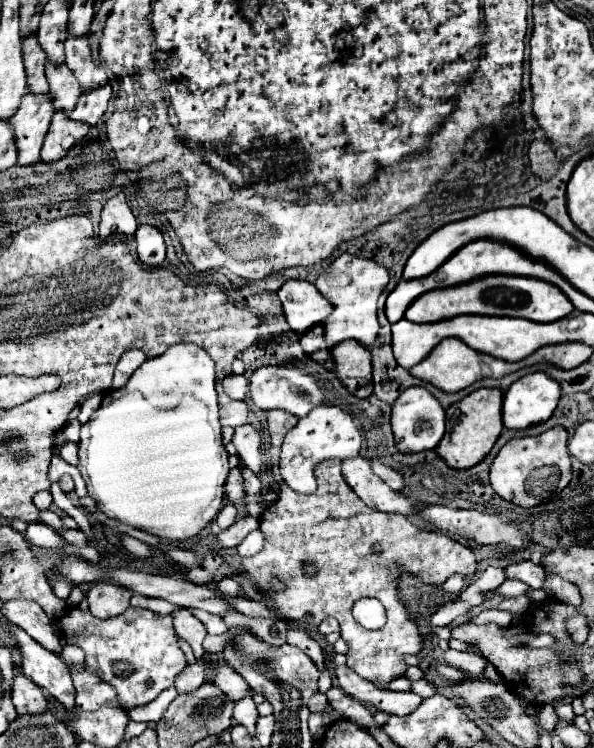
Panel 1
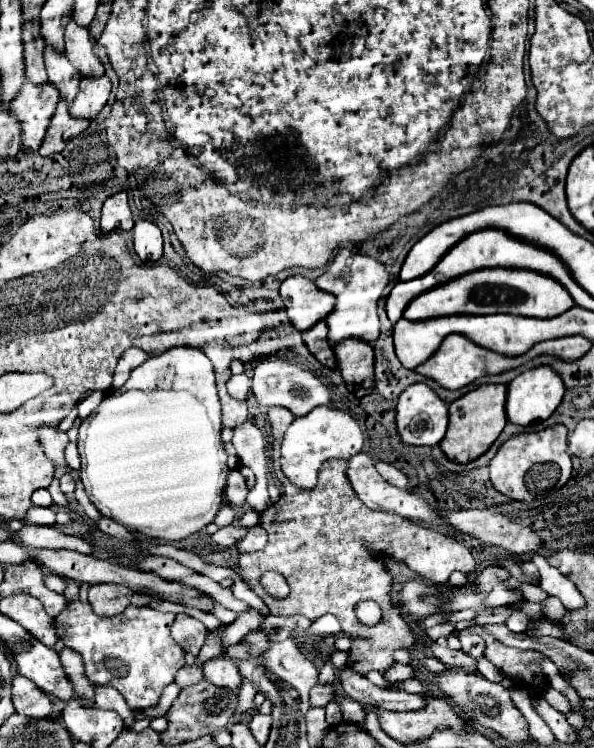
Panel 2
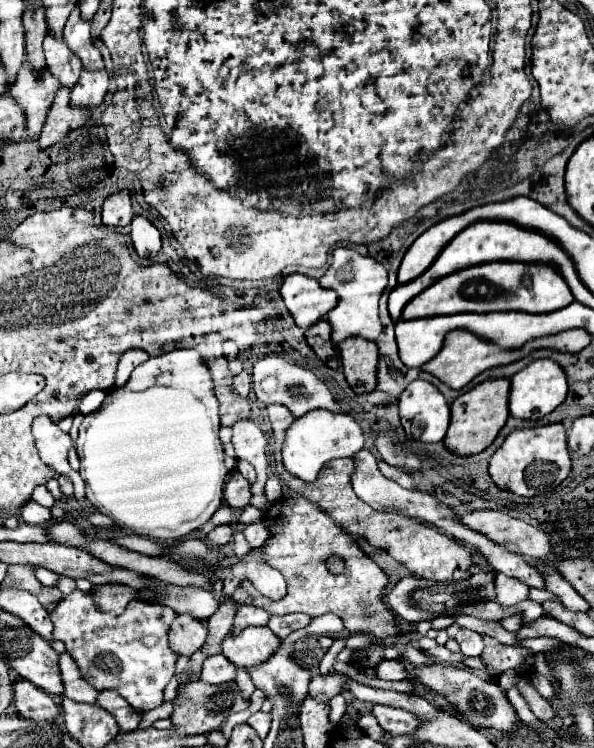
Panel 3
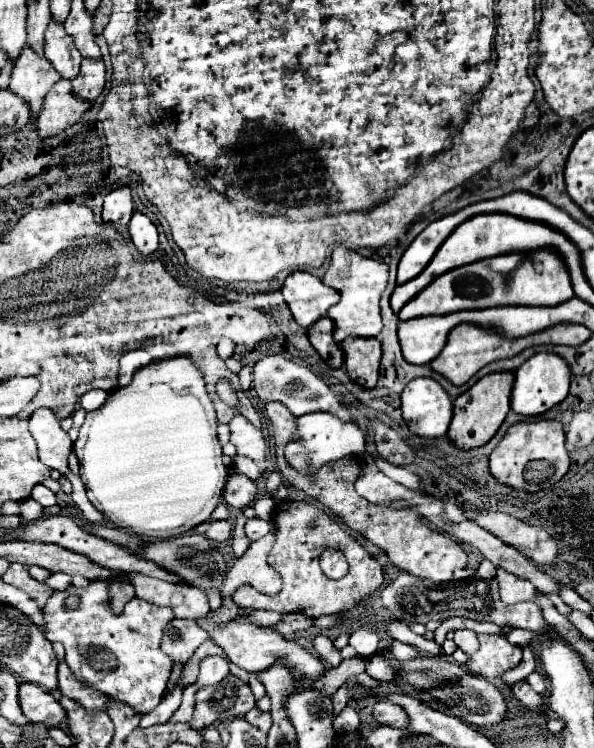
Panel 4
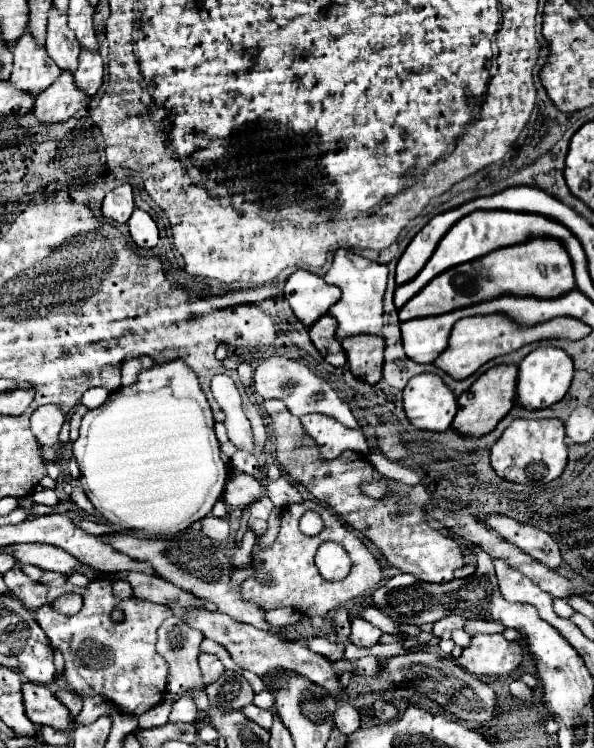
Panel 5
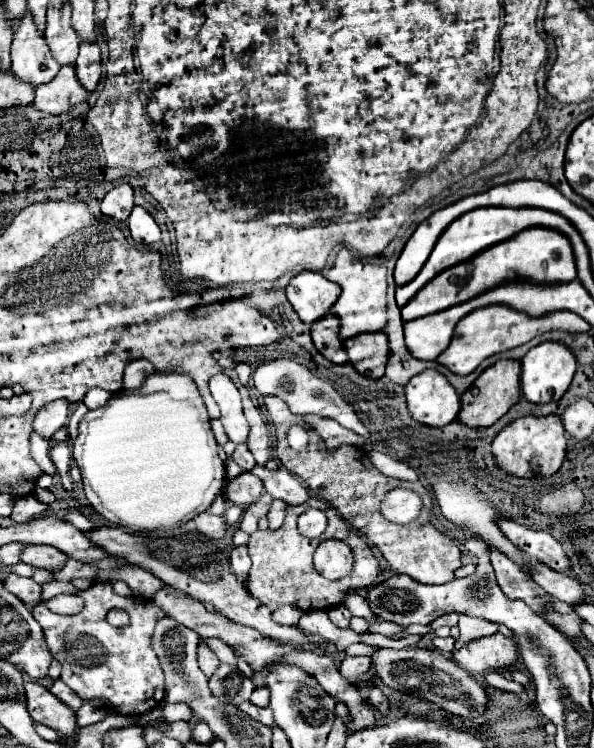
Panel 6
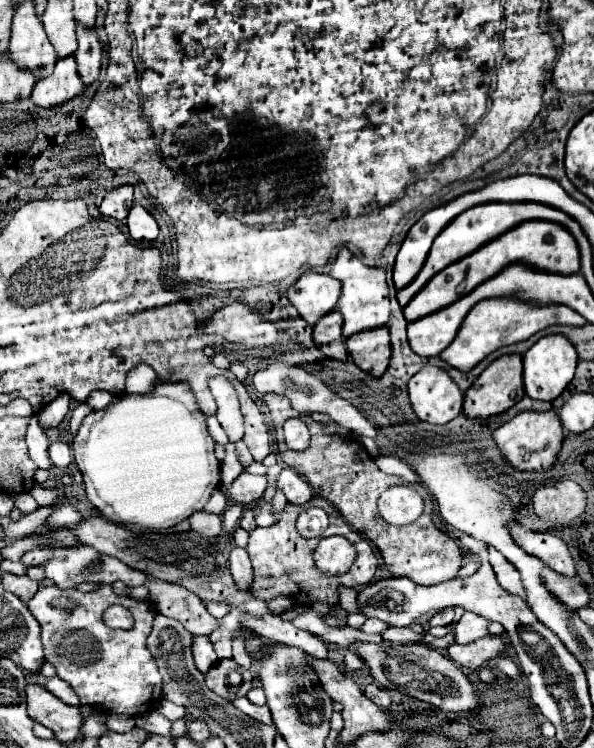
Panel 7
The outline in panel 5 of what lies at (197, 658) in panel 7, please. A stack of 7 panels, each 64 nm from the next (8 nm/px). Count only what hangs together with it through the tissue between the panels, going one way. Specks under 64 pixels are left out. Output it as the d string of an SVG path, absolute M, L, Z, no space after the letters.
M202 652L200 654L200 670L204 674L204 682L210 684L210 682L218 680L218 676L224 672L224 666L222 666L222 662L214 654Z

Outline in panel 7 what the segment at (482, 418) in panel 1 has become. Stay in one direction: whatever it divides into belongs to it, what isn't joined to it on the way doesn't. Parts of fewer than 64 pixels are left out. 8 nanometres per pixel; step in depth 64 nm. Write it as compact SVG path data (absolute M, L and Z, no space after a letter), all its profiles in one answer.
M506 354L496 358L472 384L472 388L464 394L464 412L470 418L488 418L500 414L514 406L524 396L522 388L522 356L520 354Z

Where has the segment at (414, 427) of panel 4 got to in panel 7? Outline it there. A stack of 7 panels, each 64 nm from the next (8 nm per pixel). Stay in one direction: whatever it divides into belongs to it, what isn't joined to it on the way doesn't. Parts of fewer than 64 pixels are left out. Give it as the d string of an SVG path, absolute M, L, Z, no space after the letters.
M424 366L416 372L408 382L408 394L416 416L424 422L446 424L462 412L464 394L442 368Z

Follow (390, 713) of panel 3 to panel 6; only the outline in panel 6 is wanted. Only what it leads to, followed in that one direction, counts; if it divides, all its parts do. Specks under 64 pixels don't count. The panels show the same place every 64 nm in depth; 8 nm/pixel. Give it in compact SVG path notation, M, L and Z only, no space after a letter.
M370 686L370 704L376 708L376 710L380 710L380 712L386 712L388 710L388 698L380 692L380 688L378 686Z

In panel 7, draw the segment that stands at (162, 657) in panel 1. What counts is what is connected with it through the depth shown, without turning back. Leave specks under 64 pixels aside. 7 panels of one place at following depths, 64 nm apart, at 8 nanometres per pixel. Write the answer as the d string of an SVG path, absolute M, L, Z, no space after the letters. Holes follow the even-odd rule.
M42 580L40 590L28 600L28 610L32 612L32 616L38 620L40 628L42 628L42 646L44 646L46 662L50 662L56 668L56 674L74 688L74 692L78 694L78 698L84 706L92 706L92 708L102 706L110 714L138 716L138 714L146 714L146 712L154 710L160 704L160 700L162 700L162 676L156 668L156 660L146 650L146 638L152 630L152 620L156 616L156 610L150 602L138 602L138 600L132 600L130 596L118 596L118 594L114 594L112 586L108 586L108 584L100 586L96 592L84 594L84 592L74 590L74 588L72 590L58 590L52 580ZM64 596L72 598L76 602L76 606L72 610L56 608L52 604L54 600L64 598ZM112 604L126 606L132 612L134 628L112 630L112 628L104 626L102 614Z

